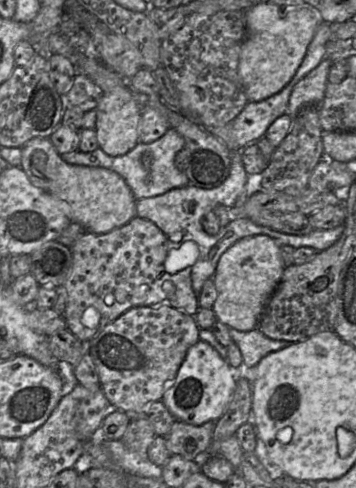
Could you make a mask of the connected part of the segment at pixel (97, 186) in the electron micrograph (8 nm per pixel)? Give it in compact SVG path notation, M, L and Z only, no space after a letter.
M33 138L21 150L20 167L32 184L67 203L72 222L78 222L84 230L105 234L137 217L137 199L118 173L102 167L65 162L49 138Z

